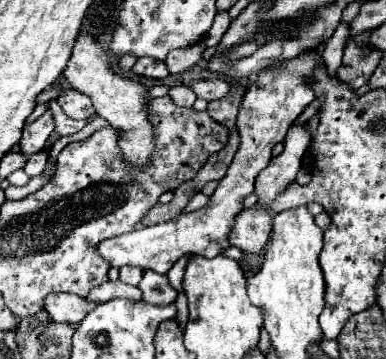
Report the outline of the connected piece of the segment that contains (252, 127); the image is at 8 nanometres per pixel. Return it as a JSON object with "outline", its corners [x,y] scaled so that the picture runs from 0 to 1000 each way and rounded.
{"outline":[[[803,139],[756,167],[741,167],[731,189],[679,195],[668,206],[668,223],[642,240],[611,334],[622,407],[606,429],[606,446],[585,490],[570,501],[560,535],[544,546],[528,579],[492,596],[466,596],[451,613],[399,624],[373,641],[347,641],[301,663],[280,663],[264,680],[254,680],[259,713],[301,747],[358,741],[373,752],[399,752],[409,763],[430,763],[451,741],[451,730],[477,708],[508,708],[528,719],[554,719],[575,708],[596,685],[596,624],[606,624],[606,602],[617,602],[617,591],[632,585],[632,552],[658,535],[658,501],[699,451],[710,401],[736,396],[756,340],[813,279],[813,256],[788,228],[788,217],[813,201],[824,156],[824,139]]]}

